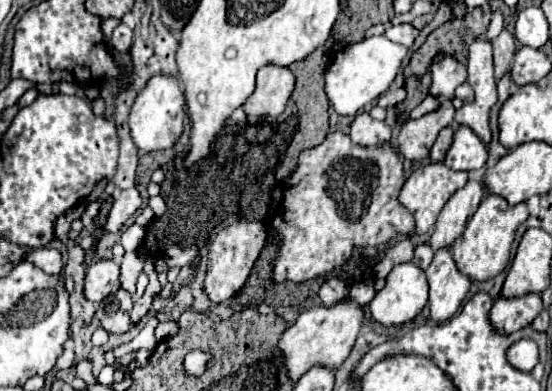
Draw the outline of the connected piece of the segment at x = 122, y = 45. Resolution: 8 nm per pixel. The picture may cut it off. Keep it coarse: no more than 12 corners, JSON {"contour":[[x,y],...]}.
{"contour":[[120,24],[110,44],[118,52],[132,46],[132,30]]}

